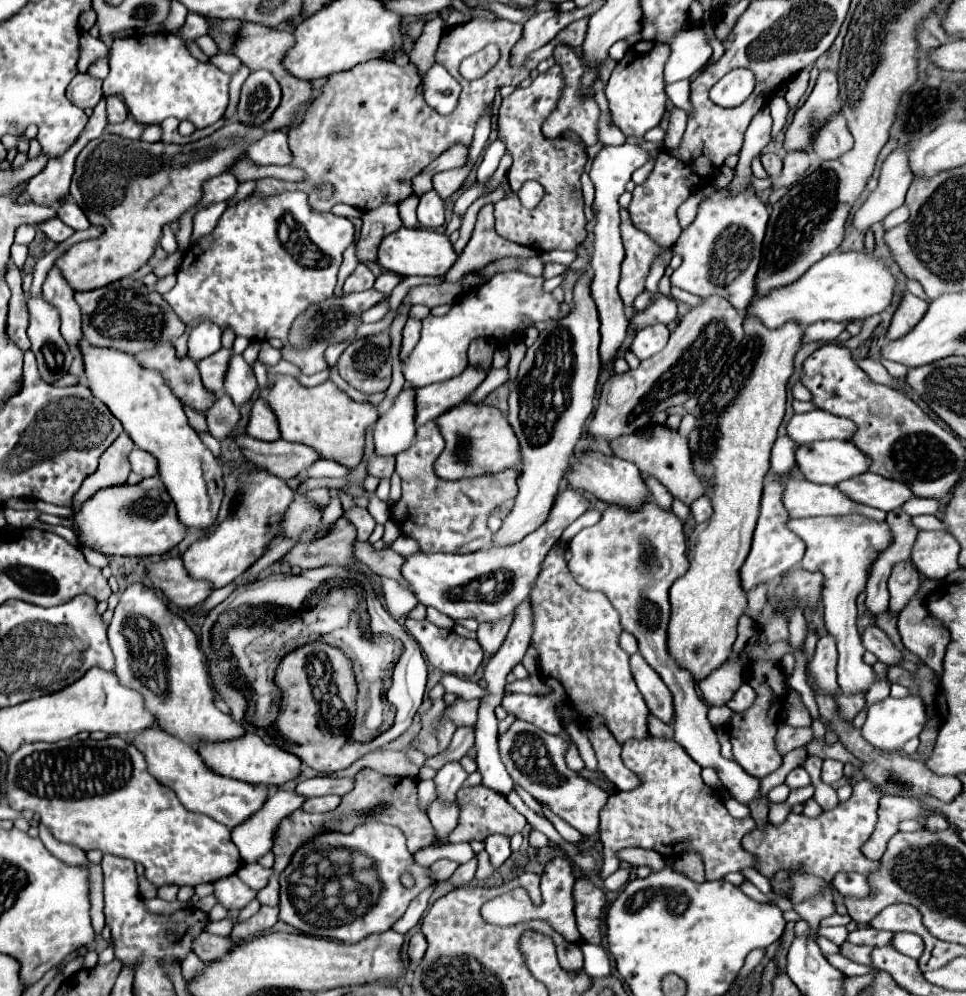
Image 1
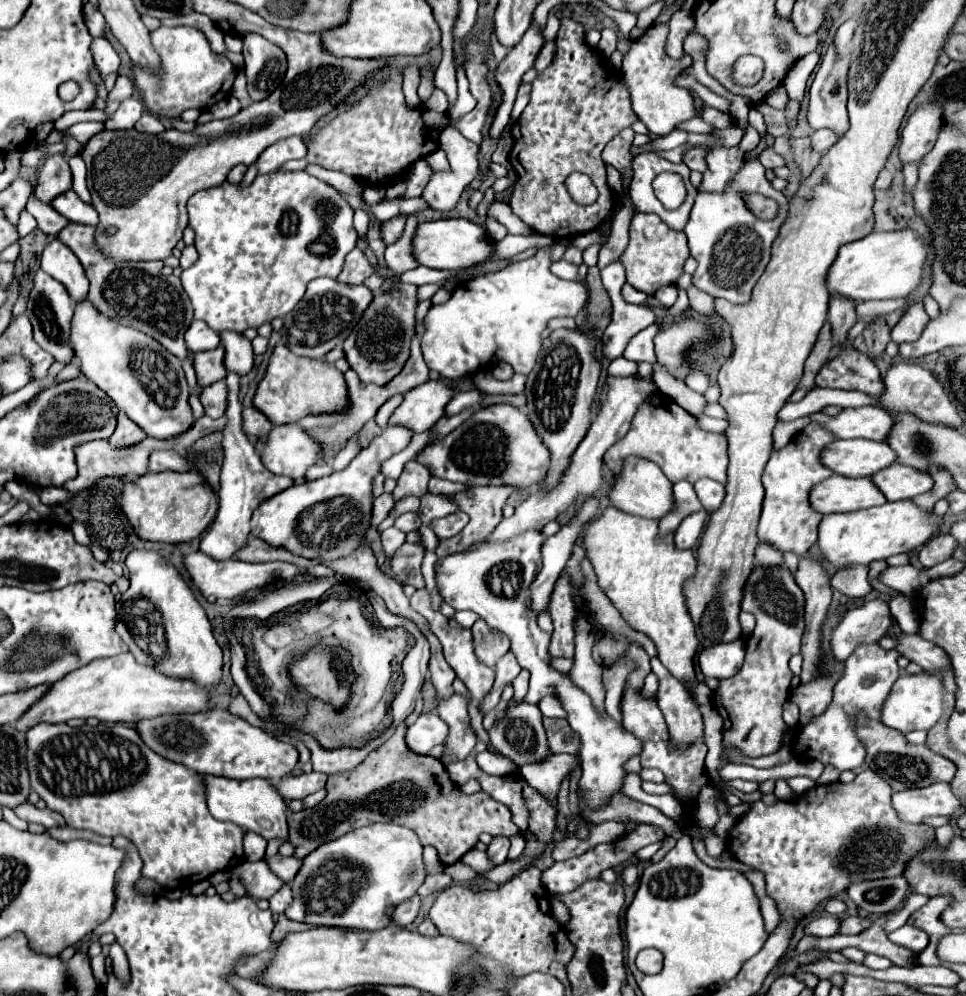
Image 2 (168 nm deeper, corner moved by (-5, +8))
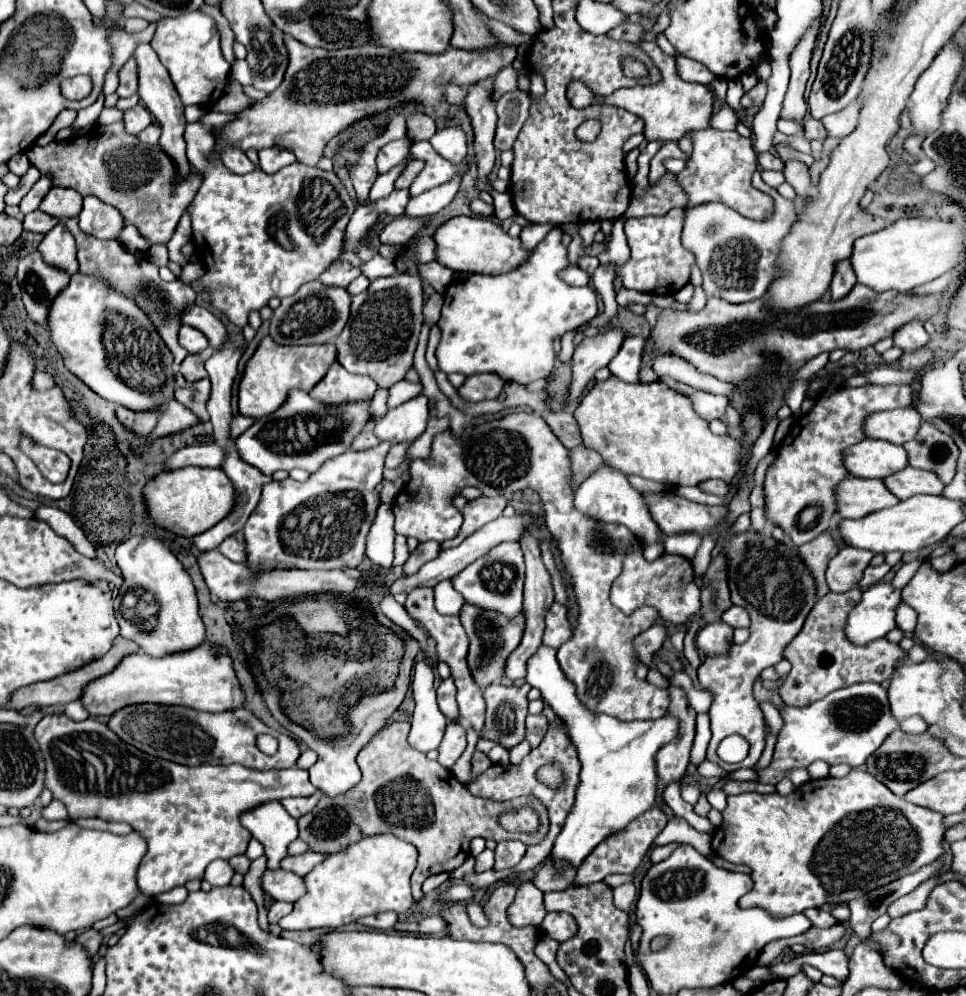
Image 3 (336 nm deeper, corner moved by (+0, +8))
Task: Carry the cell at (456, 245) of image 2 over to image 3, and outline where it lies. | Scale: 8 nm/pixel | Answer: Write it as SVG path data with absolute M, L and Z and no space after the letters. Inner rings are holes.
M453 217L439 227L433 239L437 243L437 261L453 271L501 275L517 269L529 257L519 237L511 237L499 223L481 217Z

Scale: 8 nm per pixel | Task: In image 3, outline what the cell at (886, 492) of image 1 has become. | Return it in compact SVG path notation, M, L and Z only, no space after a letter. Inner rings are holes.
M907 467L907 469L883 479L883 481L891 489L891 493L895 493L899 499L909 499L919 493L941 495L943 487L945 487L935 473L921 471L915 467Z

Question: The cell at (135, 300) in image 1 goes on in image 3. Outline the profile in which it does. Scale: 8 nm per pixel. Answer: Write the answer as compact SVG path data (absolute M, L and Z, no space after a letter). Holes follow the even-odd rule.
M77 217L75 219L65 219L65 227L73 233L75 241L77 241L77 261L83 273L87 275L99 275L105 281L109 281L113 287L117 287L119 291L127 293L129 297L135 297L137 305L149 315L149 319L153 321L153 325L157 327L161 339L165 341L165 345L169 347L169 351L175 357L175 363L179 365L187 351L179 345L177 341L177 331L181 329L181 311L195 303L195 289L191 285L185 285L181 281L173 281L167 283L159 277L159 267L153 265L145 255L141 253L131 253L129 249L125 249L119 241L99 241L95 237L87 237L87 233L83 233L77 225Z

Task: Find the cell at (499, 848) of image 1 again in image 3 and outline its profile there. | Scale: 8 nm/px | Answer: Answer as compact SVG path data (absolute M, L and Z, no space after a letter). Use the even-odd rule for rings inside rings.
M485 849L483 853L475 857L475 871L483 873L487 869L493 869L493 851L491 849Z

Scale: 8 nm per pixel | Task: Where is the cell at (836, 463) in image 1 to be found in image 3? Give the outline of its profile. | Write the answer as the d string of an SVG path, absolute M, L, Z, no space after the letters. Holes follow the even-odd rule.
M867 439L845 451L845 467L849 473L859 473L855 477L885 479L891 473L897 473L909 465L907 451L901 445Z

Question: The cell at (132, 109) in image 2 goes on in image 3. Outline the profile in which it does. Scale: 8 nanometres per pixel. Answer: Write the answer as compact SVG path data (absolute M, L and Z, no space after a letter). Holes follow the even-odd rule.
M139 103L139 105L135 105L133 109L125 111L125 119L123 119L123 123L125 123L127 133L137 135L137 133L141 133L143 129L147 129L147 127L153 123L153 119L151 119L151 113Z

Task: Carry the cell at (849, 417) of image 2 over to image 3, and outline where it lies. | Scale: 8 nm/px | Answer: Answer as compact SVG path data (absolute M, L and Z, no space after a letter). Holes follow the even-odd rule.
M907 407L907 409L893 409L869 415L863 423L863 431L867 437L903 445L917 437L919 425L921 425L921 415L917 413L917 409Z

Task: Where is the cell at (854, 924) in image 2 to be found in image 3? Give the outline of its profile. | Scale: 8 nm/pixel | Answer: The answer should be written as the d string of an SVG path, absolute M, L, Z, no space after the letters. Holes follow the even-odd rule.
M807 909L803 913L805 913L805 917L815 927L831 927L831 925L837 925L837 919L833 915L829 915L829 911L825 911L825 909Z

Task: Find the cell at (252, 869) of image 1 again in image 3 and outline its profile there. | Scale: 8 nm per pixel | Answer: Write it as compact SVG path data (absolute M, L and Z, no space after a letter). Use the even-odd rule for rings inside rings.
M309 851L309 853L299 855L299 857L287 857L287 859L283 859L281 867L283 867L285 871L299 873L301 877L305 877L315 865L323 863L325 857L329 857L329 855L327 855L327 853L315 853L315 851Z

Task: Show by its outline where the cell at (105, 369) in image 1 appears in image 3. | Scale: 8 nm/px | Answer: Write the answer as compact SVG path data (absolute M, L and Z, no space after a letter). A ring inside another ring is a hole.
M77 271L71 277L71 283L55 301L51 301L51 313L47 315L47 327L51 333L51 341L57 347L65 367L75 373L81 381L85 381L97 395L107 401L125 405L135 411L155 409L167 405L173 399L175 381L173 381L173 355L159 337L155 325L151 325L147 313L135 305L129 297L111 289L107 281L99 281L99 277L85 275Z

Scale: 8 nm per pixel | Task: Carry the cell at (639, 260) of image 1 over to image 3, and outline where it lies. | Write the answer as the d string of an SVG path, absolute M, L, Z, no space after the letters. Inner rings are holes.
M671 209L663 217L631 217L625 219L625 235L631 249L631 259L625 263L619 273L627 289L657 293L657 295L675 295L681 287L689 283L691 267L695 265L695 255L687 251L681 243L685 209Z

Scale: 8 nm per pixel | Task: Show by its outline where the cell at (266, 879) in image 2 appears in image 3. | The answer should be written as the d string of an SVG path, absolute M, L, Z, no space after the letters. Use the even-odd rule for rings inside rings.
M265 871L263 875L263 889L265 893L275 901L289 901L295 903L303 893L307 893L307 887L303 885L303 877L289 873L289 871Z

